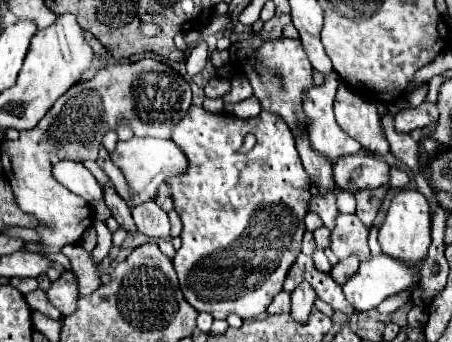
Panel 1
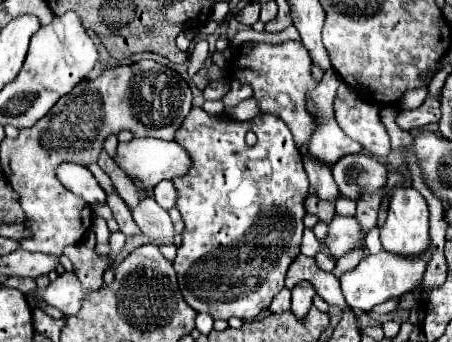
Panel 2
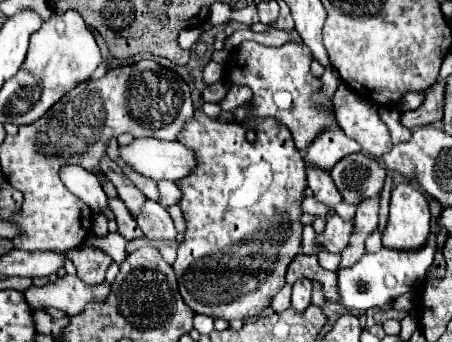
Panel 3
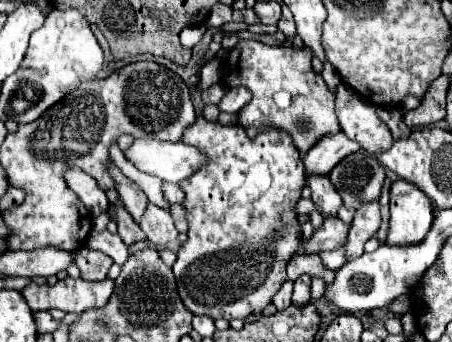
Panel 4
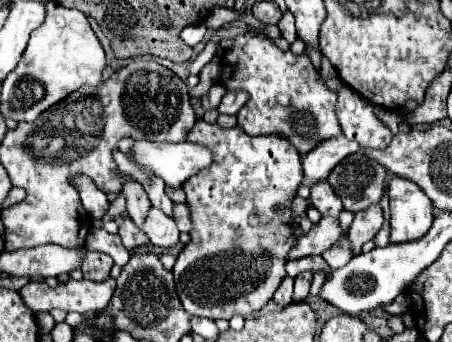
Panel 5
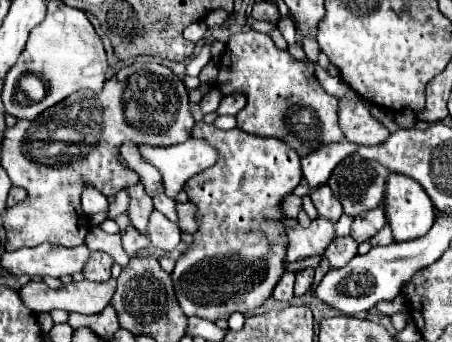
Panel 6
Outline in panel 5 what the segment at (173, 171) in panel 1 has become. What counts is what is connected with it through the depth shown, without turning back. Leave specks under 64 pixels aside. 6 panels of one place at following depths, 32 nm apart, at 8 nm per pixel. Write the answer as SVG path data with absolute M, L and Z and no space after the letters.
M136 142L132 148L136 160L158 174L166 186L180 188L184 180L196 172L208 168L214 162L214 154L204 144L180 142L180 144L150 144Z

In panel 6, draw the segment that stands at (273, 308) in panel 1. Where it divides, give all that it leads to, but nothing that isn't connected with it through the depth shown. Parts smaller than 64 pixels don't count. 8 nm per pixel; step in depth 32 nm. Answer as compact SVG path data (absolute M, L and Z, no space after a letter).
M286 270L274 288L274 298L276 300L290 300L292 292L294 292L294 272Z

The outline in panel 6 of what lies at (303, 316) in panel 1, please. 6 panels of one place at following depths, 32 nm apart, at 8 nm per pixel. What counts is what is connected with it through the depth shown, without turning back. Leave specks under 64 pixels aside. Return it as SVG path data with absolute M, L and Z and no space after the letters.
M310 266L310 268L304 268L304 270L298 270L298 272L296 272L294 296L300 296L300 294L308 292L310 286L312 286L312 282L314 282L314 268L312 268L312 266Z

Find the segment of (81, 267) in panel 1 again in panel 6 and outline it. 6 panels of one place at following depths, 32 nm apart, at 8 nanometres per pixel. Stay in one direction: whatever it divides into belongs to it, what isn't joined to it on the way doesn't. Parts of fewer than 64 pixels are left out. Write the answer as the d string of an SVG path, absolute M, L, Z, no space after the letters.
M94 252L88 260L88 268L84 268L84 278L92 282L108 282L110 280L110 266L112 266L112 256L106 252Z

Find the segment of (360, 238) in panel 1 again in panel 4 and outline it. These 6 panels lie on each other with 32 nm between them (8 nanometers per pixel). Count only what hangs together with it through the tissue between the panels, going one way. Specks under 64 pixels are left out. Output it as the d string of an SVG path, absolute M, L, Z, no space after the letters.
M326 216L322 226L312 232L312 236L300 238L300 250L296 254L320 254L322 250L334 250L340 248L346 242L348 236L346 224L338 216Z

